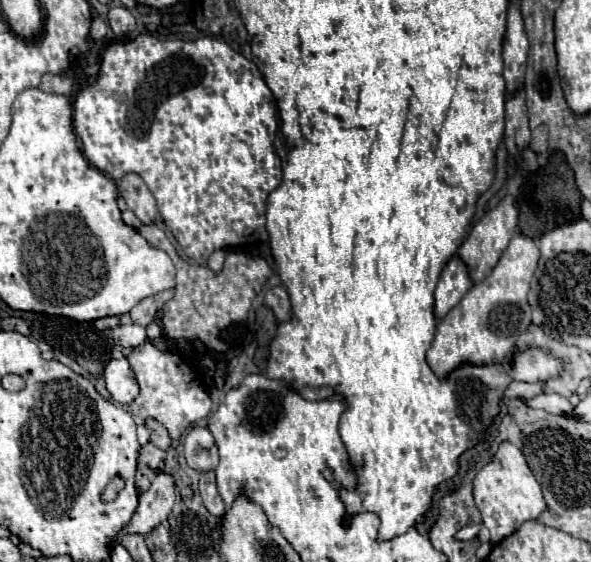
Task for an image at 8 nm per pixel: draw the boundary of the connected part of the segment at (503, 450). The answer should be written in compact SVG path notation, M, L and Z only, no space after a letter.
M501 442L493 458L477 472L473 478L473 498L493 544L511 536L523 522L535 520L547 508L539 482L531 474L521 450L511 442Z

